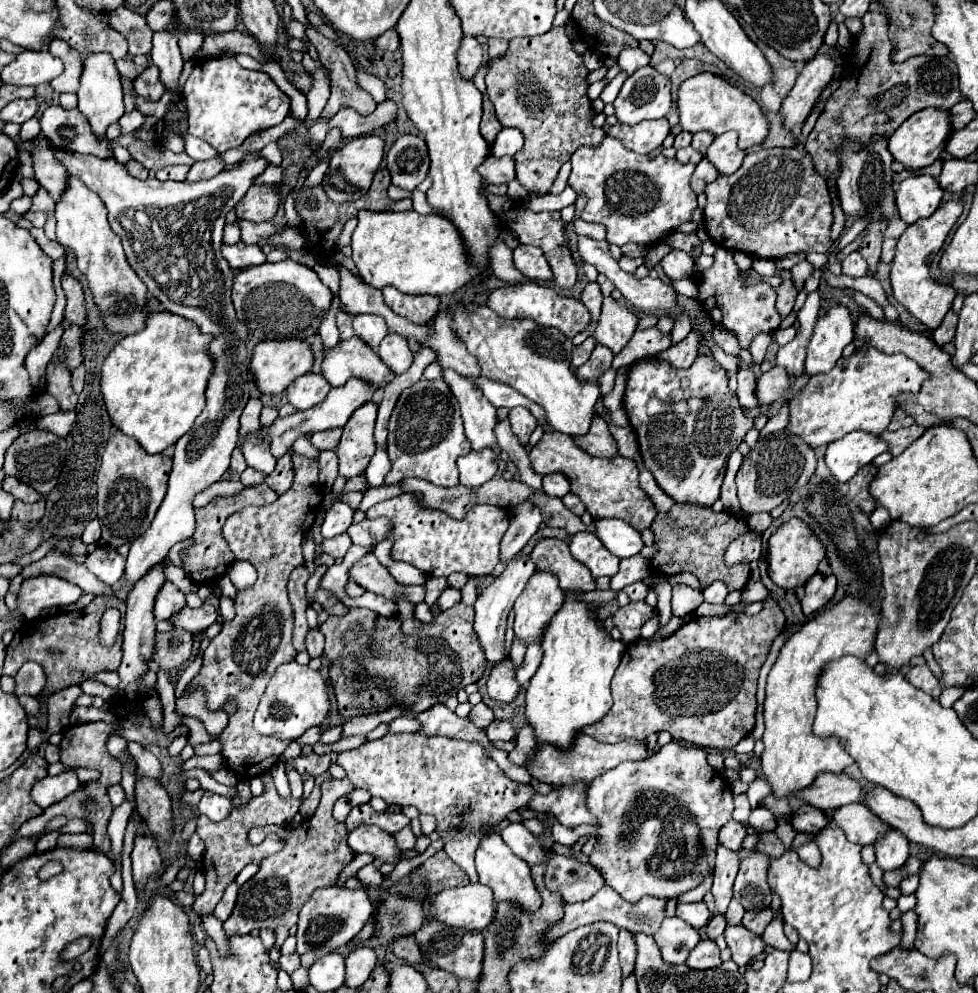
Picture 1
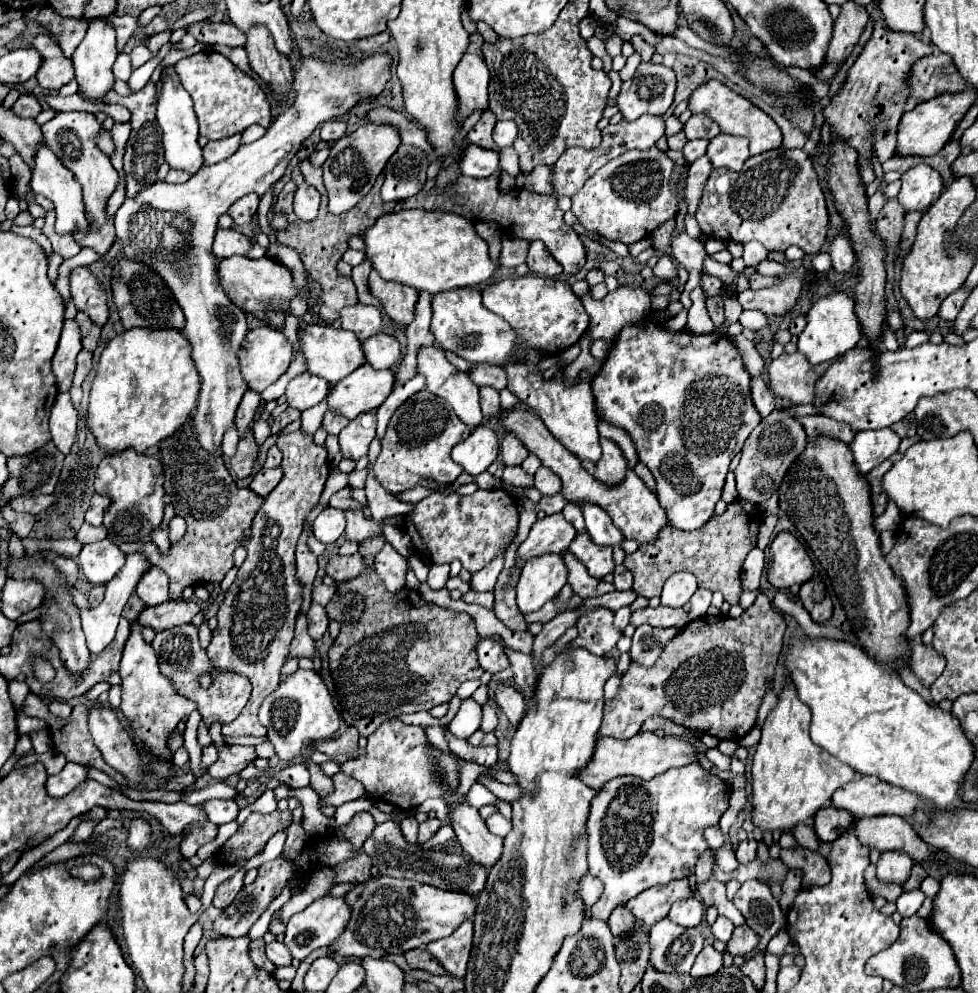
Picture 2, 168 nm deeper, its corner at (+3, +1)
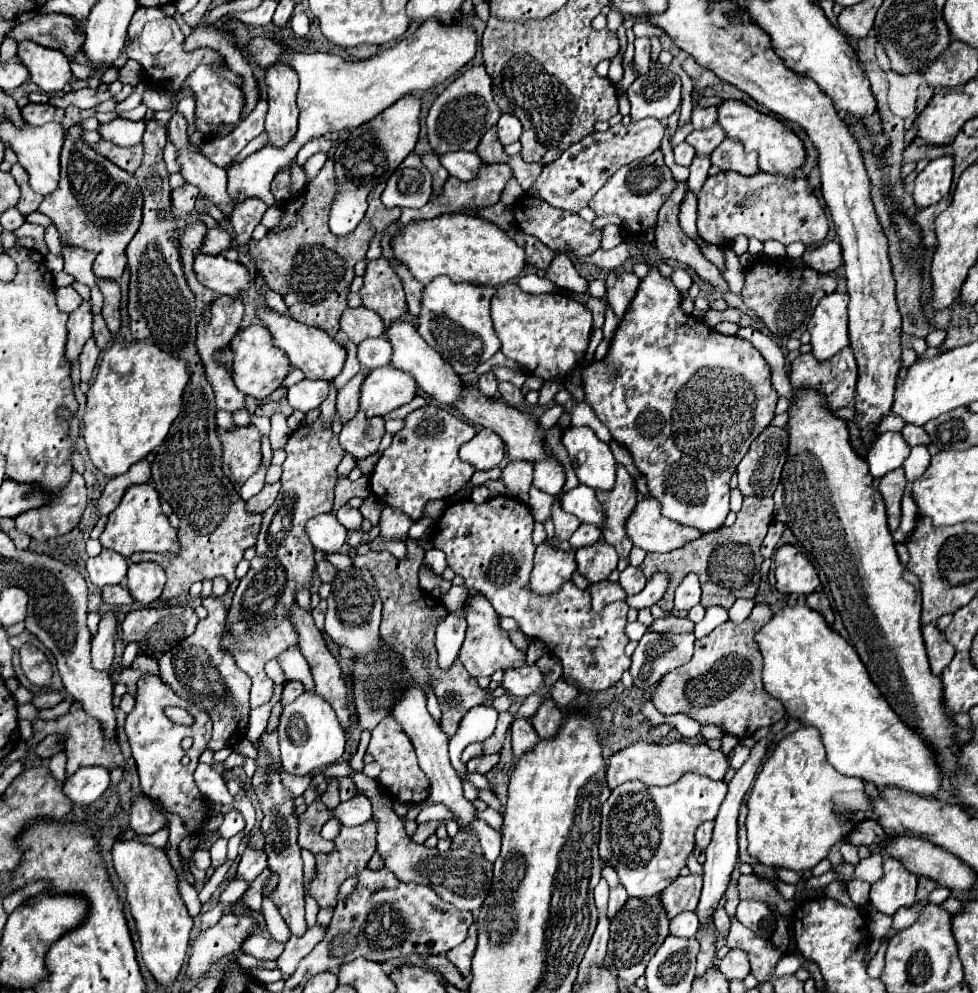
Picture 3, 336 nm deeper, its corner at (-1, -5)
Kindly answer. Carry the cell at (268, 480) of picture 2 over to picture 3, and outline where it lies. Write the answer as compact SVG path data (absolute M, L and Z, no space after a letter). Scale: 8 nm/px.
M281 482L265 484L263 490L257 496L253 496L253 498L247 500L247 510L249 512L265 512L275 502L277 492L279 492L279 486L281 486Z

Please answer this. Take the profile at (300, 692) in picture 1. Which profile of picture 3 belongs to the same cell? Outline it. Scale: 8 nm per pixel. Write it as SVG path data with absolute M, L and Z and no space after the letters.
M305 690L297 700L283 708L279 720L279 748L281 748L281 764L283 770L295 776L311 774L327 764L337 762L345 752L345 730L341 728L337 714L325 698L321 698L315 690Z

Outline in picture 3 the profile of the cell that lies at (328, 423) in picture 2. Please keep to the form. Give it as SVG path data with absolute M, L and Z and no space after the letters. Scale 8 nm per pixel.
M361 370L355 378L351 378L347 382L347 386L337 394L337 414L341 418L341 424L347 424L349 418L353 418L357 414L357 398L359 398L359 388L361 382L365 378L365 372L369 370Z

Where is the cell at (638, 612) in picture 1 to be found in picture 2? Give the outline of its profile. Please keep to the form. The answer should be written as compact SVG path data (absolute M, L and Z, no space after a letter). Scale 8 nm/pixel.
M647 606L643 610L633 612L633 616L631 616L631 624L635 624L635 626L649 624L649 626L661 626L661 628L671 628L671 626L683 628L687 622L689 622L687 612L683 608L675 610L675 608L667 608L667 606L659 606L659 608Z

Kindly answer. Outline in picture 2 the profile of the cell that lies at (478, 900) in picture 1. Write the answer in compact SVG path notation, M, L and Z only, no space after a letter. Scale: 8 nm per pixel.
M371 876L345 894L351 906L351 918L345 932L329 944L333 956L343 958L383 958L391 954L405 954L407 950L427 946L433 940L449 936L461 922L475 916L477 896L439 890L415 880L397 880L389 876Z

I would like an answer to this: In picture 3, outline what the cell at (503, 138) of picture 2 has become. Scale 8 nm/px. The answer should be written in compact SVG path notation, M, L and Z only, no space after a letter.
M501 114L497 122L497 136L503 146L517 142L521 136L521 122L517 122L517 118L513 118L511 114Z

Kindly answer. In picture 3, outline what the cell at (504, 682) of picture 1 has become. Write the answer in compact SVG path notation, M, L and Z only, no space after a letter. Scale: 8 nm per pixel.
M517 718L513 722L513 726L511 726L511 746L513 746L513 754L519 758L521 754L525 754L525 750L531 750L537 742L539 742L539 736L533 730L531 722L527 718Z

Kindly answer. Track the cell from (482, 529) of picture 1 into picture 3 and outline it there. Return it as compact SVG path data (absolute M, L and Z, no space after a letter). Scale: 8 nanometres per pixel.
M493 496L483 504L475 504L467 498L453 502L441 514L431 542L445 552L447 564L465 578L469 590L481 592L499 616L511 616L521 632L549 646L563 666L563 676L573 680L579 692L607 690L621 680L621 674L631 664L623 652L629 642L625 636L629 606L621 600L601 612L593 612L589 592L579 590L571 580L555 596L533 596L527 586L535 552L531 532L533 516L523 502L509 496Z

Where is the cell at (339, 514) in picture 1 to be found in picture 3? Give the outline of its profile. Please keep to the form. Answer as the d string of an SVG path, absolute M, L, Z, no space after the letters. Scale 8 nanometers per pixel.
M321 514L311 518L307 522L307 534L315 550L321 550L325 554L339 552L347 540L347 530L339 524L335 514Z

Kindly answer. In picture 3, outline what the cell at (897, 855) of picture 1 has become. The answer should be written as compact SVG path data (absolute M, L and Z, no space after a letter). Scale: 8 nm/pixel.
M885 858L883 878L871 884L869 898L879 912L893 916L899 908L915 904L915 888L917 876L909 872L899 860Z

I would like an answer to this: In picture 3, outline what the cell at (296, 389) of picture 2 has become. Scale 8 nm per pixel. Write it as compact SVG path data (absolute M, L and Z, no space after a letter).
M301 380L293 384L287 392L287 400L295 410L301 410L307 414L313 408L319 408L321 402L329 394L329 384L325 380Z

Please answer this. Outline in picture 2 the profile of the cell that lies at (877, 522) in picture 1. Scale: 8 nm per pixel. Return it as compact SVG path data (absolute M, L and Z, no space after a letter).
M889 502L885 514L879 516L879 518L875 518L875 528L879 532L883 532L883 530L895 530L895 528L899 528L901 520L903 520L903 512L893 502Z

